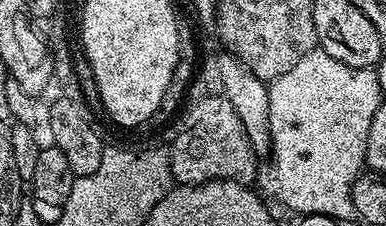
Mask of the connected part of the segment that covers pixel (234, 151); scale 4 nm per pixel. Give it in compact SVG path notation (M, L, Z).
M209 93L202 105L186 121L186 133L170 144L172 178L180 185L199 185L210 179L232 179L236 183L251 184L256 175L258 157L252 151L242 129L242 120L234 113L234 105L223 94Z

